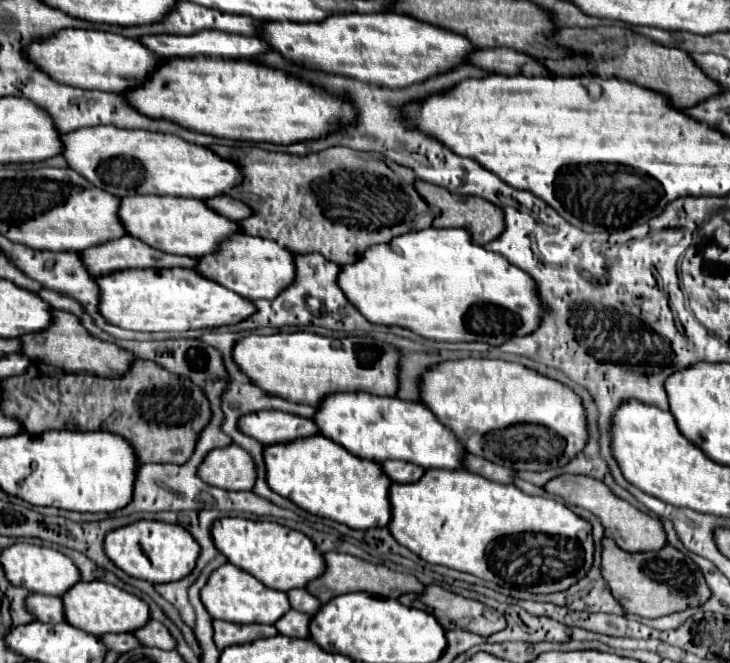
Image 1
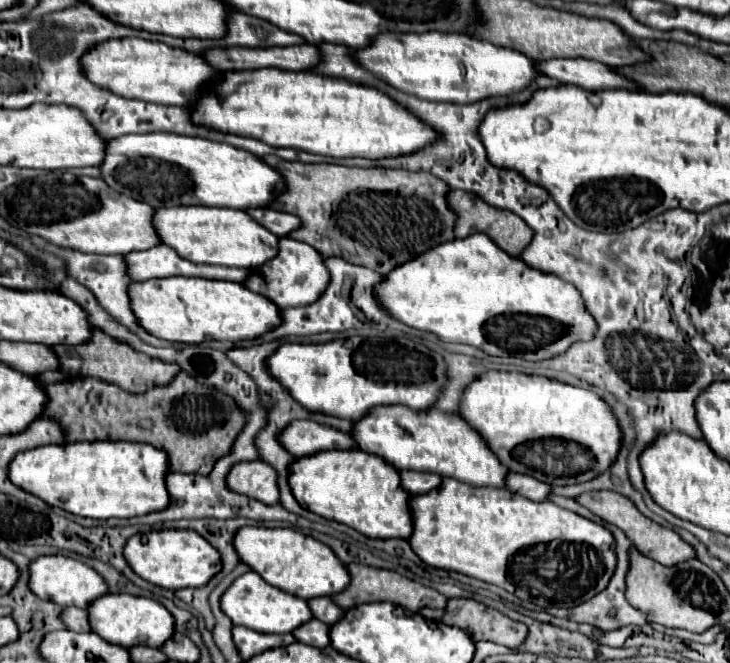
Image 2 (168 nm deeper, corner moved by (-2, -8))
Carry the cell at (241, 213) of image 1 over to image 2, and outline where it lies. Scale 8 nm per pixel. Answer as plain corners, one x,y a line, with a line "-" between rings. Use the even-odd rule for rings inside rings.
253,208
247,210
259,224
263,224
267,230
275,232
279,238
289,236
293,230
301,228
301,218
287,214
287,212
279,212
273,208

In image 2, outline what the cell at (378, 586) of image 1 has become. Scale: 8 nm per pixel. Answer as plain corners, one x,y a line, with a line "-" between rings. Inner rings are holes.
349,564
347,570
351,574
351,584
343,592
333,596
335,604
339,604
345,610
359,606
359,604
369,604
369,602
393,602
393,604
401,604
403,608
413,610
413,612
419,612
421,608
445,608
445,604
447,604
447,598
441,592
427,588
415,580
409,580
409,578
401,576
399,572
381,570
381,568
373,568
367,564
-
419,596
421,596
421,606
419,606

